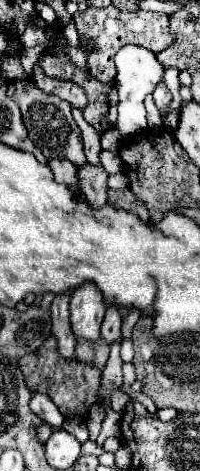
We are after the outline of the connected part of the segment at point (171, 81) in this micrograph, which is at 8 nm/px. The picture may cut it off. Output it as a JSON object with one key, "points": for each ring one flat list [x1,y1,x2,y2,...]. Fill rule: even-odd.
{"points":[[169,67,165,69,164,74,164,82,168,88,170,88,170,92,173,95,173,99,169,108,169,113,172,110,178,109,181,106,182,99,180,96,180,86,181,82,179,79,180,70,174,67]]}

